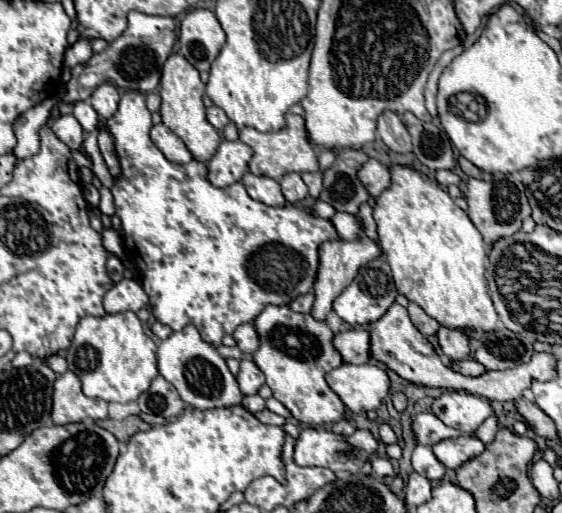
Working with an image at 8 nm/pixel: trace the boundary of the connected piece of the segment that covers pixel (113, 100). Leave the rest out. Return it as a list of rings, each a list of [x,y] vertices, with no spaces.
[[[101,84],[89,98],[91,106],[95,108],[95,112],[101,118],[111,118],[117,112],[117,104],[119,104],[119,92],[113,84]]]

